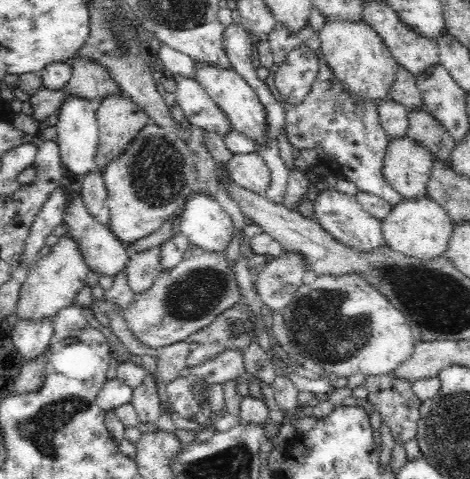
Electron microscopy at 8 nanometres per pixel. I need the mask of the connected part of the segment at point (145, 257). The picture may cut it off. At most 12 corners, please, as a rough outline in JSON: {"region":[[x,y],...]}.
{"region":[[161,248],[137,252],[125,273],[135,294],[162,272]]}

